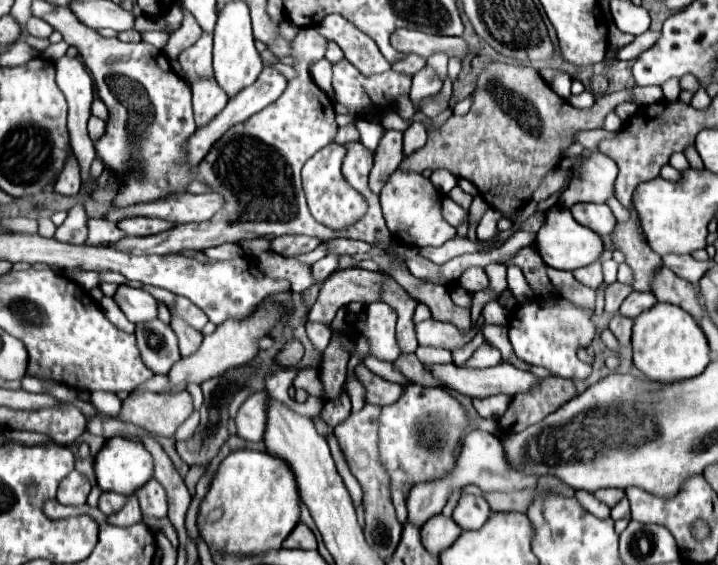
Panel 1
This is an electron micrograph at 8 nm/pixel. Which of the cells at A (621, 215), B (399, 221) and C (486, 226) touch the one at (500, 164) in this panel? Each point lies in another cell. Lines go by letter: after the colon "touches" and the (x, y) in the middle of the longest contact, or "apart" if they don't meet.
A: apart
B: touches (409, 170)
C: touches (497, 211)

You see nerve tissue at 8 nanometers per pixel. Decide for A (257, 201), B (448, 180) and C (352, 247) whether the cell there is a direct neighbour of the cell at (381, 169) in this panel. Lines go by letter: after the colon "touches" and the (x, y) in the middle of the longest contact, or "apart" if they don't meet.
A: touches (369, 174)
B: apart
C: apart

